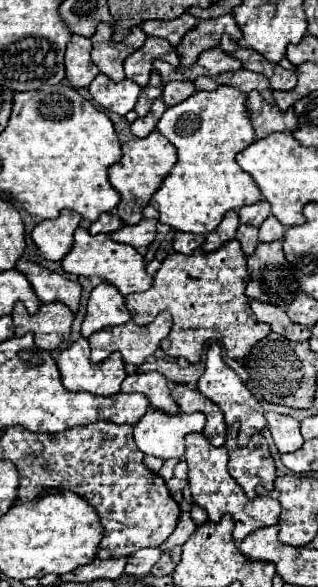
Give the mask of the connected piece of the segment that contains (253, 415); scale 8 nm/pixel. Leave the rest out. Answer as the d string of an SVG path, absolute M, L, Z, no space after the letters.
M214 342L206 354L206 370L198 380L198 390L212 400L214 404L220 406L220 410L224 412L226 424L232 426L234 422L240 422L240 432L238 432L238 446L246 446L250 436L256 432L262 432L262 428L266 426L266 418L264 418L264 410L262 404L252 396L252 392L242 384L240 376L224 362L222 358L222 348L218 342Z

